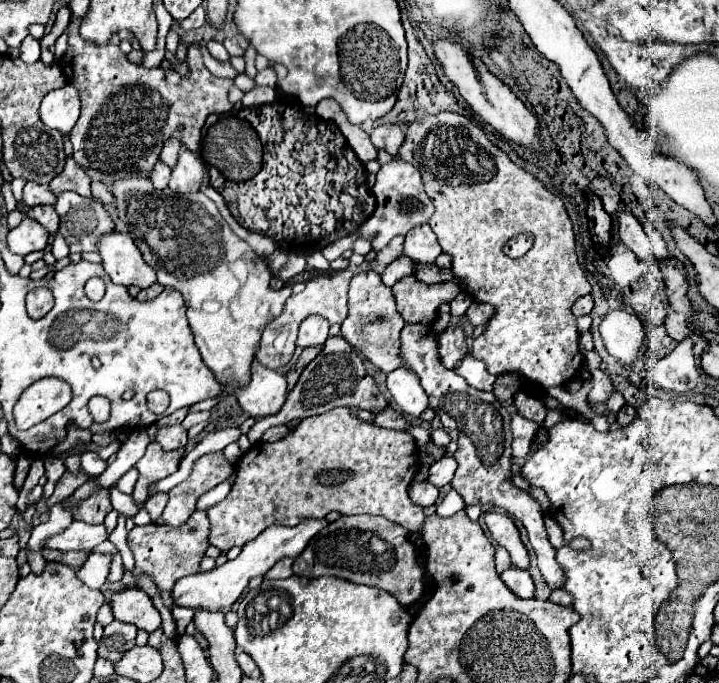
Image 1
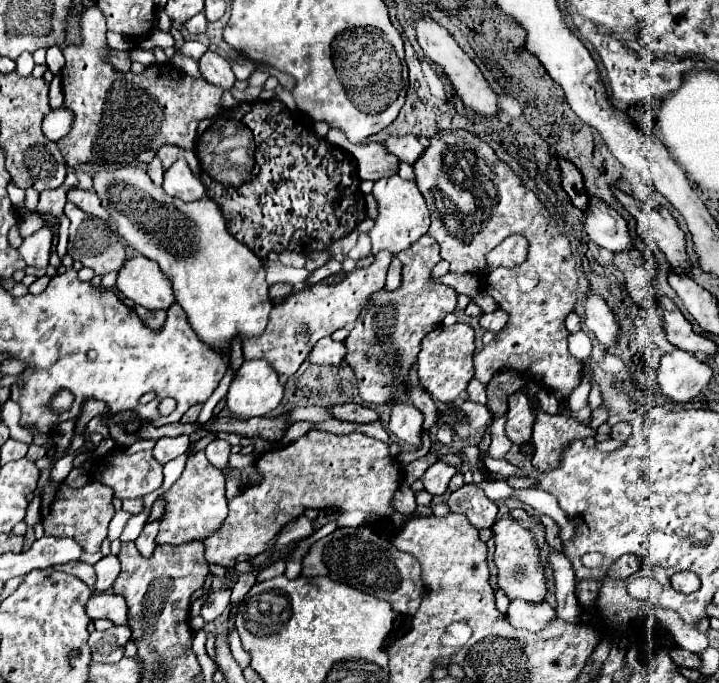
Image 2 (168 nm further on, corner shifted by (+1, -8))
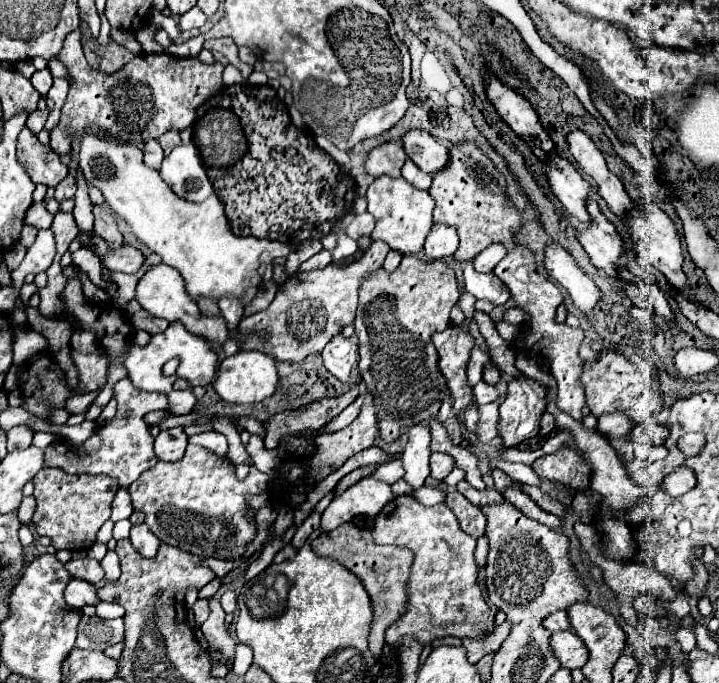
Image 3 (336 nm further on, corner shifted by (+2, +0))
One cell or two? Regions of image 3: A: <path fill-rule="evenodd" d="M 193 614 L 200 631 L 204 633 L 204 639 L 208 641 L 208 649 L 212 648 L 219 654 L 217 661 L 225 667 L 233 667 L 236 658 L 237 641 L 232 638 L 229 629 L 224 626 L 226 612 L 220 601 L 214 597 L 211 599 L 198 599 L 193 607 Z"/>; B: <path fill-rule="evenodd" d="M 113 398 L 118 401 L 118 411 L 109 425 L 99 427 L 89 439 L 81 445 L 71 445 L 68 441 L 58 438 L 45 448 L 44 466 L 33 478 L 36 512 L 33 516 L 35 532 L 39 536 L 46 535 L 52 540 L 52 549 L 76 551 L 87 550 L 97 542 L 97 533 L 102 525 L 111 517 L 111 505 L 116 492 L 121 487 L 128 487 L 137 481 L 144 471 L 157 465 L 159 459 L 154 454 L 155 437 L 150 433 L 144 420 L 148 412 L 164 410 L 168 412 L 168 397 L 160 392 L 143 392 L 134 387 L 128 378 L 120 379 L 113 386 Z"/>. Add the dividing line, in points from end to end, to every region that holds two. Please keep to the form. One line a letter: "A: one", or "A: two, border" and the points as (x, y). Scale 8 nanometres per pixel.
A: two, border (209, 599), (209, 614), (199, 624)
B: two, border (44, 466), (59, 467), (71, 474), (104, 474), (113, 478), (119, 487)

